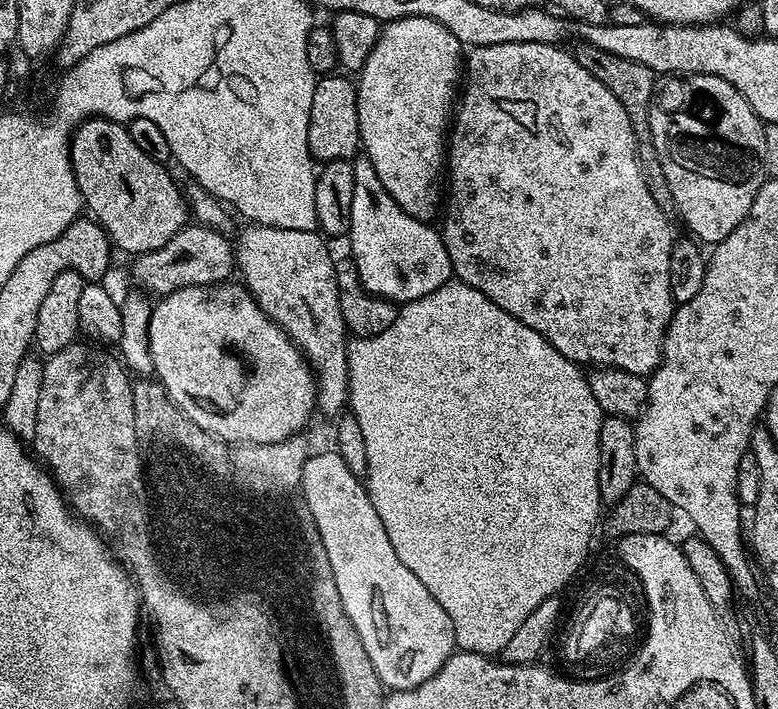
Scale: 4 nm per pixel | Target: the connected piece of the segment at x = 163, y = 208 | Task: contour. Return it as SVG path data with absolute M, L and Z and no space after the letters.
M93 118L83 120L72 134L70 141L72 149L72 169L74 178L78 182L80 198L85 209L88 208L97 224L101 224L109 240L117 249L129 252L129 257L135 258L143 252L153 252L178 230L186 227L190 220L188 201L182 188L176 185L176 180L167 171L165 165L159 164L150 158L150 154L144 153L130 138L127 127L116 120Z

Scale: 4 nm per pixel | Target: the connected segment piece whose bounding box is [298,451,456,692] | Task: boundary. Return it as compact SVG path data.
M334 451L309 455L298 488L304 491L307 515L316 524L325 547L342 606L385 689L405 692L434 678L456 648L450 614L394 554L390 534L386 534L374 502L370 502L365 481L355 476Z

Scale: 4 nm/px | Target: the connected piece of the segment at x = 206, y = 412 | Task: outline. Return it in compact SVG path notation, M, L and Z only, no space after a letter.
M221 282L207 288L202 286L190 286L169 296L159 297L155 301L152 317L150 318L150 354L154 362L154 376L157 381L168 391L169 397L194 425L206 430L207 434L214 435L218 439L228 442L232 446L243 444L272 444L288 441L292 436L299 436L309 427L313 419L316 407L316 377L312 374L307 360L300 354L300 349L293 344L283 330L268 319L268 316L261 310L251 292L244 287L243 283Z

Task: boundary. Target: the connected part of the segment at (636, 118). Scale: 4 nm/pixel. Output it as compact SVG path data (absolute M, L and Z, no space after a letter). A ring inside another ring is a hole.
M581 43L579 47L580 49L575 49L574 52L576 61L586 66L586 70L590 70L590 74L594 74L594 78L598 78L598 82L602 82L606 90L610 90L610 94L618 98L618 102L622 102L622 110L626 110L630 118L630 126L636 135L636 156L639 158L639 169L650 198L653 198L663 213L673 215L676 203L673 202L669 182L666 181L666 174L663 173L657 148L653 144L653 135L650 134L650 102L658 79L657 73L642 66L642 62L630 62L630 58L618 58L618 54L606 54L606 50L598 50L598 46Z

